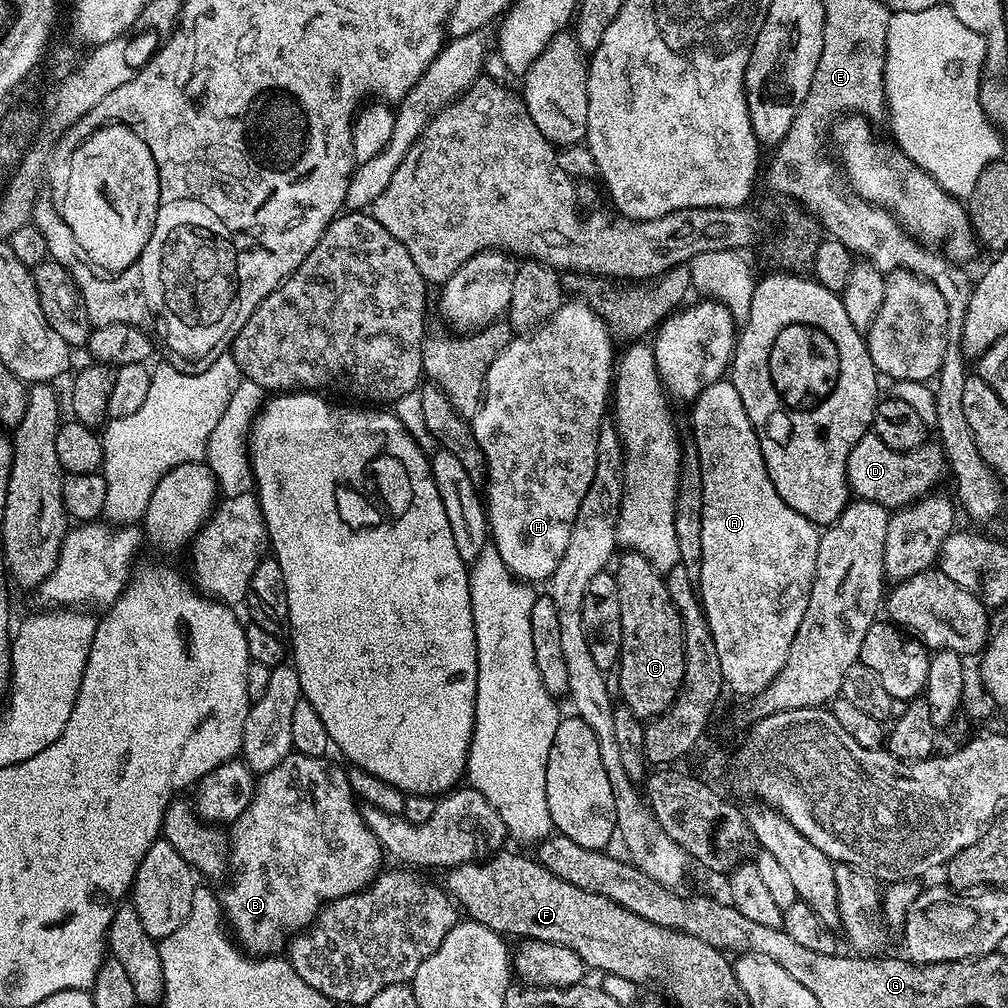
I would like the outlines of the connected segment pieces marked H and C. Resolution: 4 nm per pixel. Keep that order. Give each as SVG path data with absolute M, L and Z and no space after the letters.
M579 298L569 299L561 304L560 309L552 318L539 325L527 334L517 335L494 358L490 370L486 374L484 383L484 398L480 402L480 409L471 417L472 433L478 438L478 446L482 448L484 466L486 469L486 483L482 488L482 499L486 505L488 530L491 547L498 550L502 562L521 582L547 582L554 574L558 562L562 562L562 554L566 554L566 545L570 542L570 530L574 530L574 522L578 518L578 510L582 506L582 498L586 498L586 490L590 490L590 482L594 480L594 462L598 462L598 430L606 422L604 411L610 408L610 393L614 383L614 352L612 356L613 337L607 324L589 304Z
M627 550L619 553L618 559L614 564L614 575L616 577L616 585L618 586L618 610L622 616L622 646L620 647L620 663L618 665L618 673L620 672L620 692L618 688L618 696L622 699L623 707L634 710L634 714L638 714L642 718L653 718L665 712L671 707L675 700L675 696L679 694L680 683L684 677L684 635L682 634L682 618L678 614L678 610L674 606L674 602L670 598L670 590L666 586L664 576L658 570L654 570L654 566L650 566L650 562L646 562L646 558L642 558L642 554L637 552L629 552Z

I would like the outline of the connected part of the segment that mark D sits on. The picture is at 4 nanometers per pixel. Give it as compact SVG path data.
M874 434L862 437L850 450L848 486L859 499L878 502L889 510L904 508L922 496L927 496L940 479L946 476L944 451L939 443L925 442L909 452L890 450L882 438Z

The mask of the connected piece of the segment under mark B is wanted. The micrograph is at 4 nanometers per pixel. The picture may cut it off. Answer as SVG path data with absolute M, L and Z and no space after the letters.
M295 750L289 752L286 758L282 758L282 762L278 762L278 766L274 766L274 770L263 773L257 779L256 793L252 795L250 806L246 806L246 810L242 810L240 817L232 821L230 825L230 877L232 876L232 881L225 886L224 892L219 893L220 905L224 907L224 918L231 935L250 956L263 958L283 953L290 937L307 929L325 904L340 899L344 895L363 891L381 871L380 843L378 838L374 838L370 826L366 826L361 805L352 794L347 771L343 767L340 769L338 765L331 764L330 761L328 756L307 756Z

